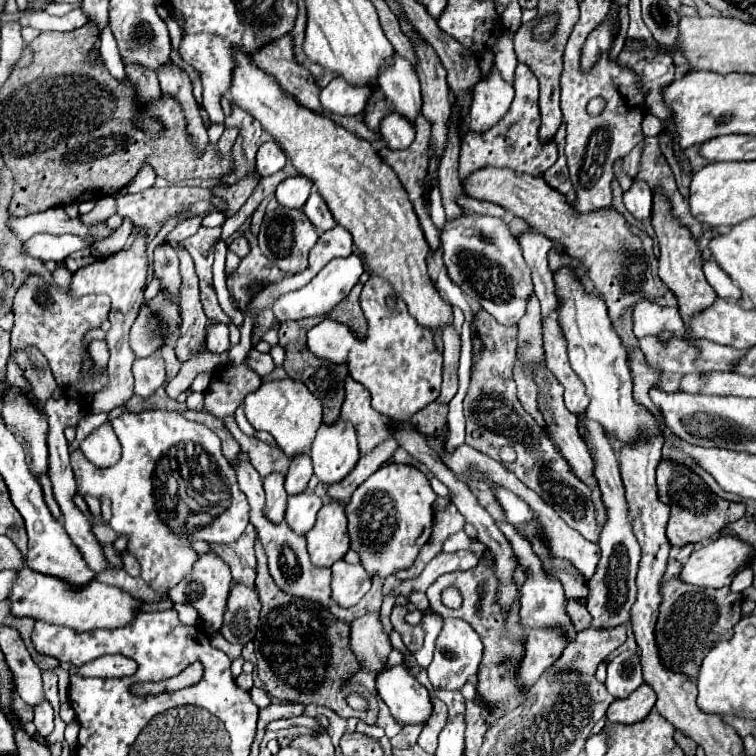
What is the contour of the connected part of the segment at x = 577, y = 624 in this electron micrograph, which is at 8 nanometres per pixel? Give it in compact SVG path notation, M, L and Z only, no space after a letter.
M567 602L565 610L567 610L569 618L571 618L571 624L573 624L575 632L581 632L581 630L585 630L585 628L591 626L591 614L587 612L585 606L577 606L573 602Z

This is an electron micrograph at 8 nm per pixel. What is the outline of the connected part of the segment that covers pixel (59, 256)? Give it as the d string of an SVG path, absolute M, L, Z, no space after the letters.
M35 234L31 240L25 242L25 252L39 260L55 260L61 262L69 254L92 246L91 240L81 240L73 234L53 236L53 234Z

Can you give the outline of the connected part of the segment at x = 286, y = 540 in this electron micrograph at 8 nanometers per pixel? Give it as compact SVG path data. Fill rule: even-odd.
M241 454L241 462L235 466L237 472L237 480L239 480L239 488L245 492L249 504L251 504L251 524L257 528L257 536L261 538L263 550L269 558L269 572L275 580L275 584L285 590L287 594L299 596L299 598L313 598L315 602L321 602L323 606L329 606L331 600L331 568L319 568L313 566L313 562L309 560L309 552L307 552L307 542L305 536L295 534L287 522L279 522L273 524L267 516L265 516L265 492L263 492L263 480L257 474L257 470L253 470L253 466L249 466L249 460L245 458L245 454Z

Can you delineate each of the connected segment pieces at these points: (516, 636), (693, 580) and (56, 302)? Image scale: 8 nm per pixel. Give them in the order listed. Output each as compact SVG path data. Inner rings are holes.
M489 552L475 568L465 570L465 572L449 572L449 574L441 574L429 588L427 588L427 598L429 598L429 606L433 612L437 612L443 618L461 618L465 622L469 622L473 626L473 630L479 634L485 650L483 650L483 660L481 666L477 670L477 698L485 708L487 708L487 720L495 722L501 716L509 714L511 710L515 710L521 702L523 702L523 694L519 690L519 676L517 676L517 668L521 664L521 658L525 654L525 646L523 646L523 636L525 636L525 628L521 626L521 618L519 618L519 590L525 582L525 570L521 564L517 564L517 570L513 570L513 582L517 584L517 600L513 602L513 606L505 612L499 604L497 604L497 588L499 588L499 580L495 576L495 554ZM485 584L485 598L483 598L483 608L481 612L477 612L477 586ZM447 586L455 586L461 594L463 594L463 606L459 610L449 610L443 606L441 602L441 592Z
M721 536L695 550L681 570L681 578L695 586L731 586L735 574L751 564L755 548L737 536Z
M31 274L17 288L13 298L13 314L15 324L11 330L11 348L23 350L27 346L37 346L47 358L57 386L63 388L63 396L79 402L85 410L89 410L95 394L109 386L109 376L107 370L99 370L95 362L91 362L91 368L83 372L83 356L87 350L83 338L91 328L99 328L107 320L109 298L105 294L73 298L63 288L53 288L53 284L45 282L39 274Z

